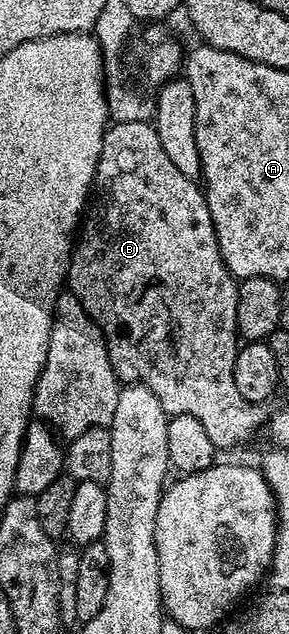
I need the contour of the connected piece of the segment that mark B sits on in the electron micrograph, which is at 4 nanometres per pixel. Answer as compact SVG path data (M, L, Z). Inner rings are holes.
M116 121L108 128L107 133L103 137L103 146L101 147L101 159L97 163L97 171L95 172L95 184L93 186L93 200L90 202L89 208L86 210L85 216L81 221L81 228L77 233L77 240L71 250L71 262L67 268L66 288L81 303L81 307L85 307L85 311L99 322L99 329L103 332L103 337L107 341L107 350L109 351L109 359L113 363L113 371L119 376L120 382L138 383L149 387L149 391L153 391L153 395L157 395L161 407L171 417L177 415L193 415L193 419L199 420L204 426L205 431L209 431L209 439L213 439L216 450L231 449L234 445L243 445L255 432L262 430L269 420L269 409L266 404L258 405L249 399L245 399L245 395L241 395L241 391L237 391L237 383L233 383L233 375L231 367L233 364L233 348L231 349L231 333L236 332L235 328L235 304L239 298L239 281L229 271L229 267L225 267L223 256L221 255L221 247L217 243L217 231L213 227L213 219L209 215L209 207L207 206L207 198L200 186L196 184L192 178L181 175L180 169L174 165L169 159L169 155L165 155L165 147L161 147L161 139L155 134L155 126L151 121Z

